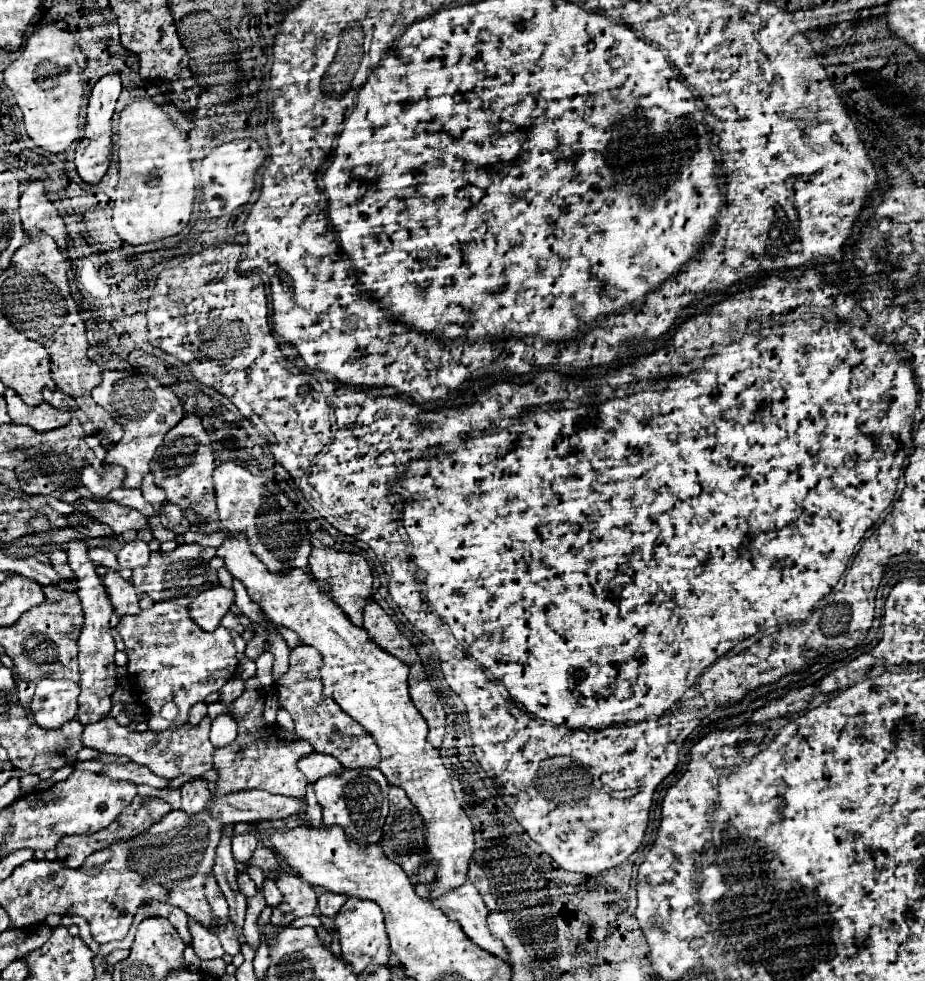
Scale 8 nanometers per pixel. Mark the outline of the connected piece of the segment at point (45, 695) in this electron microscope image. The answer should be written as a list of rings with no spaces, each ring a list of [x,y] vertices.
[[[40,679],[36,683],[36,693],[32,699],[32,711],[36,723],[42,729],[58,729],[72,721],[78,711],[80,687],[66,679]]]

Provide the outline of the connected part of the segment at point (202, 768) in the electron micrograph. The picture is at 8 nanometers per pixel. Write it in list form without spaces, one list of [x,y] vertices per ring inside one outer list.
[[[206,715],[198,725],[186,723],[184,727],[174,727],[170,731],[152,732],[150,730],[144,733],[130,731],[122,725],[118,725],[112,717],[106,717],[98,723],[84,725],[82,733],[82,743],[86,747],[98,749],[102,753],[116,753],[116,755],[126,755],[130,761],[140,763],[154,771],[160,777],[166,779],[176,779],[180,775],[190,775],[190,777],[200,777],[208,769],[212,769],[212,753],[214,747],[208,739],[208,727],[212,719]]]

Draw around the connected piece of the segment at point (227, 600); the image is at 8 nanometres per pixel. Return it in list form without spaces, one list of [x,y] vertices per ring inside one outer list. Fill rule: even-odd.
[[[216,585],[208,591],[202,591],[190,603],[190,615],[204,631],[214,631],[220,625],[222,617],[230,611],[232,603],[234,603],[234,589]]]

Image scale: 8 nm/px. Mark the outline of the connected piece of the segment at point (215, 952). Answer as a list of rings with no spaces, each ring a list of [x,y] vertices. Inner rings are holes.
[[[190,919],[188,929],[192,935],[192,947],[200,959],[216,959],[224,955],[220,939],[212,927],[204,927],[202,923],[196,923],[196,919]]]

